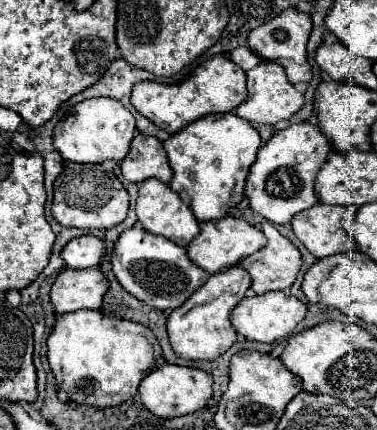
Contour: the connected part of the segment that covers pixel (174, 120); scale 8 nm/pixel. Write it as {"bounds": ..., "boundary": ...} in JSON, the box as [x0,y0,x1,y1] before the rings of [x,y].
{"bounds":[131,55,245,133],"boundary":[[[215,55],[201,63],[194,72],[181,83],[165,85],[157,81],[139,81],[133,85],[131,105],[145,115],[149,121],[165,129],[167,133],[177,133],[195,119],[201,119],[209,113],[227,113],[233,111],[241,101],[245,101],[245,71],[235,65],[227,55]]]}

